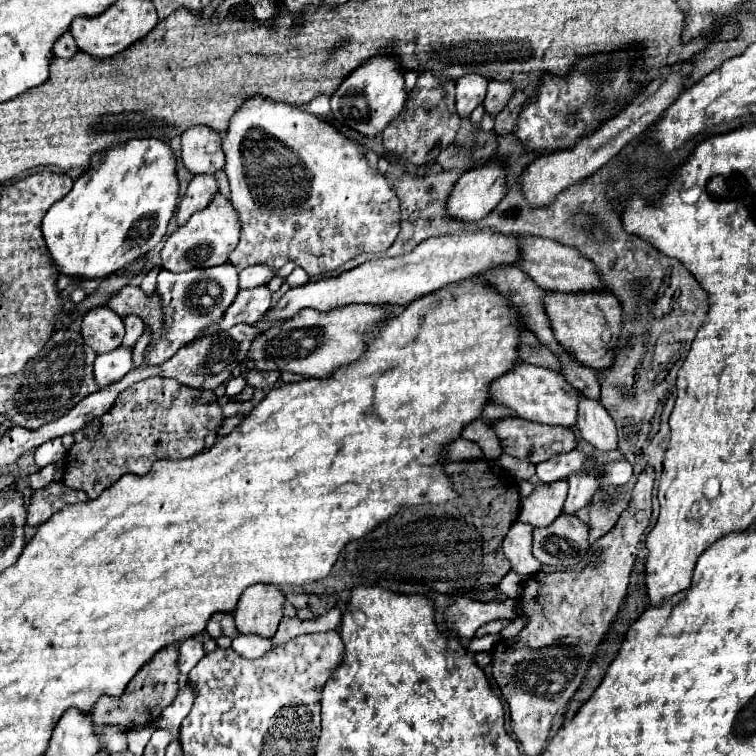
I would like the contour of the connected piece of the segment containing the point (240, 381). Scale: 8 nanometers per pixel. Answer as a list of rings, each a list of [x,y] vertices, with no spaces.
[[[243,375],[233,377],[233,379],[227,383],[227,395],[229,395],[229,397],[239,395],[239,393],[243,391],[243,387],[245,387],[245,385],[247,385],[247,381],[245,381],[245,377],[243,377]]]

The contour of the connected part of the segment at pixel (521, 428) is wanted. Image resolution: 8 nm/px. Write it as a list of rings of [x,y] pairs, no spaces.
[[[519,417],[501,419],[491,425],[501,439],[503,453],[531,463],[547,461],[557,453],[569,453],[575,449],[577,439],[571,429],[541,425]]]

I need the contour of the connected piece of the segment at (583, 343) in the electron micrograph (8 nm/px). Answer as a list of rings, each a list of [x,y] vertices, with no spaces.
[[[603,291],[547,293],[545,309],[547,309],[547,317],[551,319],[551,327],[559,345],[575,361],[595,371],[607,369],[607,365],[615,361],[615,349],[617,349],[617,339],[619,339],[621,321],[623,321],[623,309],[615,295],[603,293]]]

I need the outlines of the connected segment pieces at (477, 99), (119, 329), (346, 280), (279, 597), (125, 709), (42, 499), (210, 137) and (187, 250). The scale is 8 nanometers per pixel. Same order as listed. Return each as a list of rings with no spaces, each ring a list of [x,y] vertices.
[[[465,75],[455,81],[457,85],[457,113],[461,119],[467,119],[475,107],[485,99],[487,79],[481,75]]]
[[[95,307],[83,317],[81,335],[85,343],[95,349],[97,355],[109,353],[123,341],[123,319],[109,307]]]
[[[495,229],[481,231],[457,231],[443,237],[431,237],[415,247],[407,255],[399,257],[379,257],[371,259],[357,269],[341,273],[339,277],[327,277],[309,281],[303,287],[289,289],[277,307],[273,307],[267,315],[273,321],[291,319],[301,309],[317,309],[331,311],[353,303],[367,305],[407,305],[415,297],[427,295],[447,283],[455,283],[465,277],[473,277],[489,271],[491,267],[505,267],[519,263],[519,245],[513,235],[495,233]]]
[[[257,583],[245,589],[233,613],[239,633],[273,637],[283,619],[285,595],[275,585]]]
[[[171,645],[155,653],[155,657],[143,665],[143,669],[131,679],[127,685],[125,693],[119,699],[113,697],[101,697],[97,705],[91,711],[93,717],[93,733],[101,737],[105,725],[119,725],[127,731],[137,729],[137,727],[147,727],[151,725],[165,707],[169,707],[177,695],[177,679],[179,679],[179,669],[177,669],[177,657],[179,657],[179,647]]]
[[[51,481],[47,487],[33,491],[31,503],[27,507],[27,525],[41,525],[51,519],[53,513],[63,509],[63,505],[71,503],[83,503],[89,501],[89,497],[83,491],[69,489],[65,483]]]
[[[197,125],[181,135],[183,165],[189,173],[215,173],[223,169],[225,157],[221,149],[221,135],[209,127]]]
[[[219,193],[219,195],[215,195],[215,201],[207,209],[195,213],[183,227],[179,227],[165,241],[165,247],[161,251],[163,269],[173,271],[173,273],[183,273],[183,271],[191,271],[191,269],[223,265],[227,261],[231,249],[237,247],[239,231],[241,231],[241,225],[239,225],[239,219],[237,219],[237,213],[235,213],[231,201],[227,201]]]

